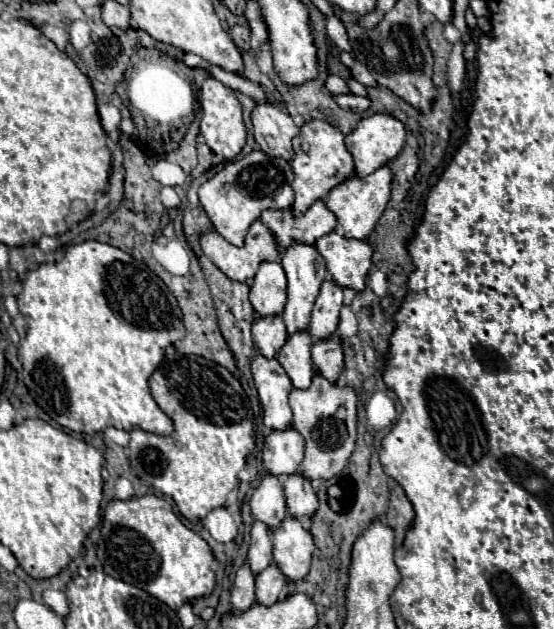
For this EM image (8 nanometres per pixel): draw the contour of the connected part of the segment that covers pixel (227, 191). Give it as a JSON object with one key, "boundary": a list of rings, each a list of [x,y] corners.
{"boundary":[[[250,151],[248,155],[244,155],[238,161],[230,161],[224,165],[224,169],[214,175],[212,179],[208,179],[200,189],[198,189],[198,197],[200,203],[206,211],[206,215],[210,217],[214,229],[232,245],[242,245],[244,237],[248,233],[248,227],[260,217],[260,213],[264,209],[288,209],[294,203],[294,189],[292,183],[294,181],[294,171],[292,171],[292,163],[282,159],[282,157],[270,157],[264,151]]]}

